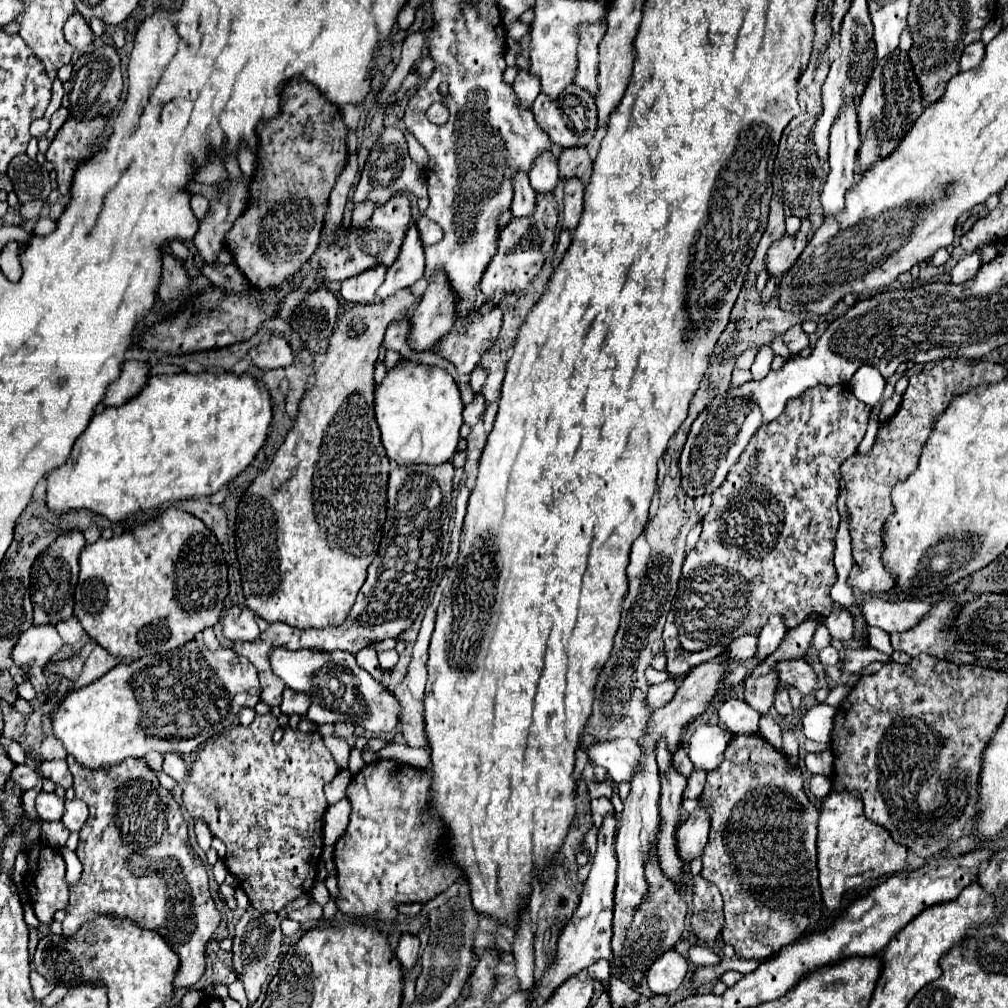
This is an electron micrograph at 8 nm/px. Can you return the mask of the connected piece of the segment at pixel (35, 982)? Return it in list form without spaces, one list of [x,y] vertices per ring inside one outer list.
[[[32,971],[32,973],[30,973],[30,981],[32,981],[34,997],[36,997],[38,1001],[42,1001],[46,995],[50,995],[50,993],[52,993],[52,989],[56,987],[52,981],[48,981],[46,977],[42,977],[42,975],[40,975],[40,973],[36,973],[36,971]]]

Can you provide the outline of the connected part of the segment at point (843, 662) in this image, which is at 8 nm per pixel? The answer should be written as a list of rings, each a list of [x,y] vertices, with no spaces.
[[[872,647],[868,649],[844,649],[840,651],[840,667],[846,671],[862,671],[866,665],[872,661],[882,661],[886,663],[888,657]]]

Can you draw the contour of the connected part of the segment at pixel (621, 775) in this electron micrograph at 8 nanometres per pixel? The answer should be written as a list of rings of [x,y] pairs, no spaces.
[[[634,739],[598,741],[592,747],[588,747],[586,753],[588,753],[588,761],[592,765],[604,767],[616,783],[632,779],[634,771],[638,769],[638,759],[642,755]]]

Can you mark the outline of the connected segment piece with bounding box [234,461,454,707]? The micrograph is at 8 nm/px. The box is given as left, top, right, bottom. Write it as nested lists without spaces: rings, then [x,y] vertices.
[[[450,461],[442,465],[410,465],[390,469],[388,479],[388,501],[386,501],[386,525],[382,531],[380,549],[374,561],[368,565],[368,577],[350,609],[344,625],[326,629],[296,629],[286,623],[272,623],[254,641],[236,641],[234,651],[252,661],[258,669],[262,695],[260,699],[270,707],[282,703],[284,681],[274,675],[270,667],[270,651],[284,647],[290,651],[314,649],[314,651],[346,651],[356,655],[362,647],[376,641],[398,637],[406,631],[428,605],[430,587],[436,579],[436,567],[440,561],[442,539],[448,531],[450,517],[454,515],[452,505],[452,475],[454,467]]]

